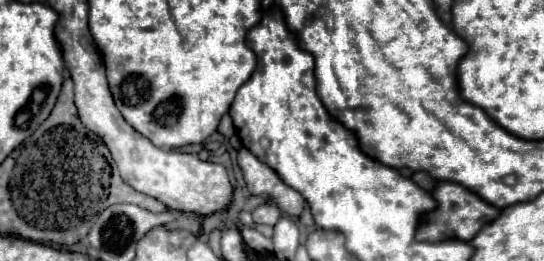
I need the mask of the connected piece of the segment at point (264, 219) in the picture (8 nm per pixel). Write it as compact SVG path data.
M272 200L264 202L262 206L258 206L258 208L252 212L252 218L254 218L256 224L270 224L270 226L274 226L274 224L280 220L280 216L282 216L282 210L280 210L280 208L276 206L276 202L272 202Z

